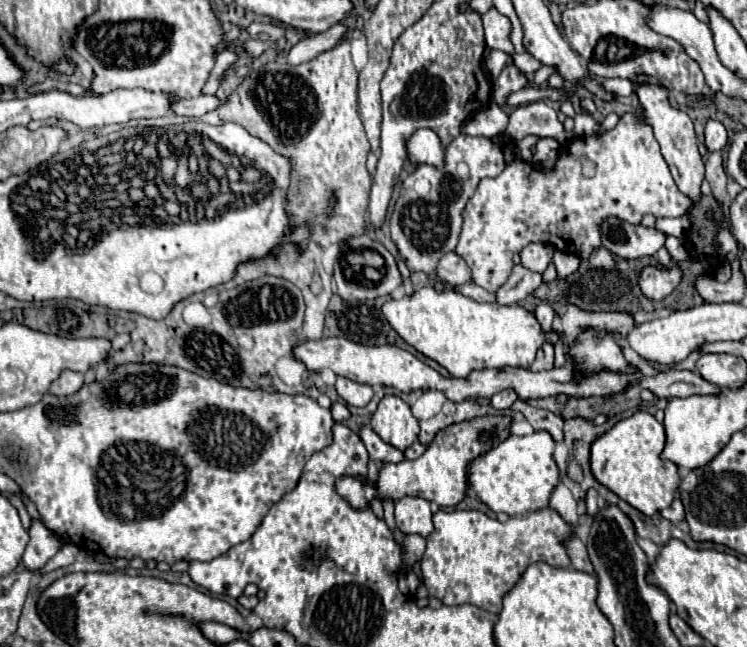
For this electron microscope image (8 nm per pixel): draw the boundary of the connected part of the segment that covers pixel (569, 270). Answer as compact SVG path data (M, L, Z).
M555 250L553 262L555 262L555 266L557 266L557 278L567 278L567 276L573 274L573 272L579 268L579 264L581 264L579 256L573 256L573 254L567 254L567 252L561 252L561 250Z

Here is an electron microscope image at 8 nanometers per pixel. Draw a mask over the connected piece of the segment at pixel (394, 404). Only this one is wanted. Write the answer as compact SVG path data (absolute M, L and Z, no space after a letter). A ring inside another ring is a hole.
M385 396L373 418L371 428L379 434L379 438L399 450L409 448L419 434L419 422L413 418L409 406L399 396Z

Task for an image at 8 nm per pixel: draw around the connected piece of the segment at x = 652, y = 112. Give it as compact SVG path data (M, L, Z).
M645 84L645 86L637 88L637 96L643 106L643 114L649 120L649 124L653 126L655 138L661 144L661 154L663 154L665 162L669 164L675 184L693 204L697 204L701 200L701 182L705 180L705 164L697 150L697 140L695 140L695 130L693 130L691 118L685 112L671 108L667 102L667 94L669 94L667 88L659 86L659 84L657 86Z

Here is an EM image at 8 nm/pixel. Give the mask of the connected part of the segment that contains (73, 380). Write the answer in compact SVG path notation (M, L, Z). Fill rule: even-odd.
M63 372L49 388L49 394L53 396L69 396L79 392L83 386L83 374L81 372Z

